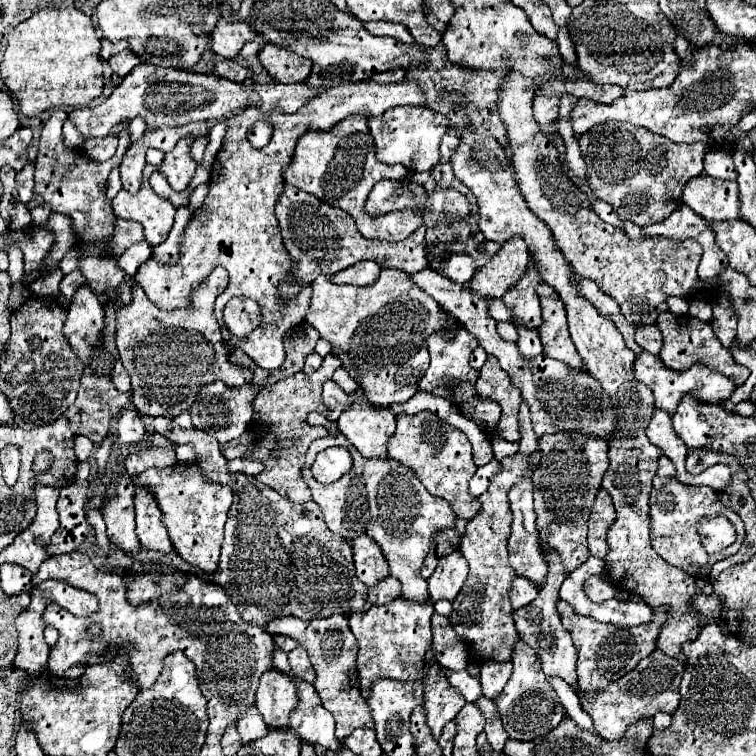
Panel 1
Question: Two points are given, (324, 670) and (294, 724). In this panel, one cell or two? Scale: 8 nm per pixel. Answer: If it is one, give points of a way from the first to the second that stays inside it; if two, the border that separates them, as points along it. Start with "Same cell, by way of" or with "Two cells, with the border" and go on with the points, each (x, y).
Two cells, with the border (313, 683), (323, 708), (334, 716), (336, 722), (335, 734), (340, 741)

